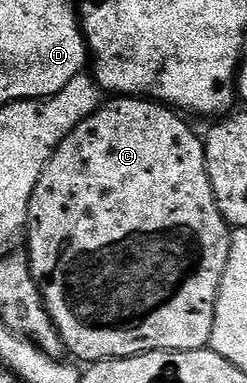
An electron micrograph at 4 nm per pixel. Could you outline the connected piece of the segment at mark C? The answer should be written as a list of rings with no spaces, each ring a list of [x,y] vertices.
[[[113,97],[110,100],[110,103],[108,100],[98,107],[65,136],[35,185],[29,202],[27,224],[27,258],[29,267],[33,270],[33,279],[41,290],[46,311],[61,333],[64,350],[68,354],[70,351],[74,355],[74,360],[86,359],[86,364],[92,365],[101,363],[104,359],[126,359],[132,355],[141,355],[145,351],[199,351],[208,348],[209,338],[213,332],[213,310],[217,304],[221,278],[229,260],[231,228],[219,213],[213,196],[205,164],[205,145],[202,136],[197,136],[181,120],[184,118],[176,110],[156,101],[150,101],[145,97]]]

